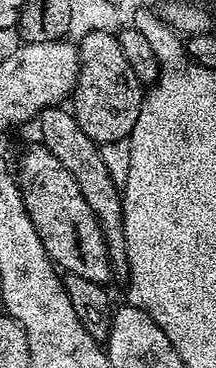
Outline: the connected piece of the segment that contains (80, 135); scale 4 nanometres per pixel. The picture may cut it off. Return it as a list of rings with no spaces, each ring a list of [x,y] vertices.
[[[52,106],[44,109],[43,112],[40,113],[38,124],[40,124],[40,135],[42,137],[40,138],[41,144],[45,149],[48,149],[54,154],[58,161],[70,171],[75,183],[78,185],[78,189],[82,191],[82,197],[86,199],[86,203],[89,203],[90,209],[94,211],[94,215],[99,221],[100,230],[103,233],[104,242],[107,245],[108,260],[112,265],[113,272],[117,276],[125,276],[128,271],[128,256],[125,251],[123,194],[117,180],[115,183],[112,173],[102,155],[103,150],[82,131],[82,127],[79,127],[76,117],[73,116],[67,108]]]

